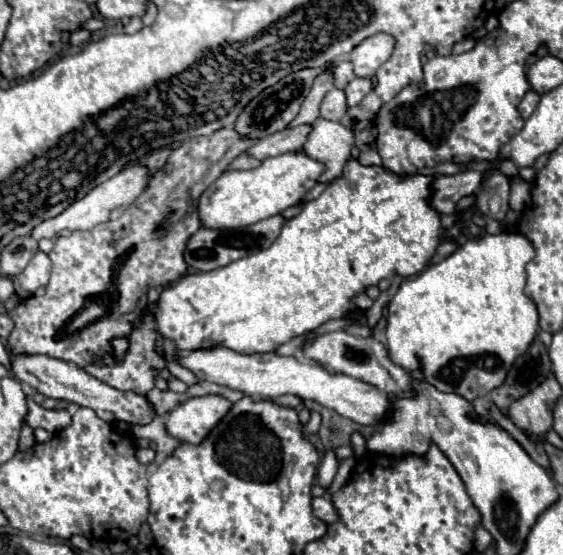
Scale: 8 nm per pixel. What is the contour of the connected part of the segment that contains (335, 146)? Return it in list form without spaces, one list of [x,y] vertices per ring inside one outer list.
[[[318,118],[312,124],[312,132],[302,150],[310,158],[326,164],[326,172],[320,176],[320,182],[332,182],[342,174],[342,166],[350,158],[352,146],[354,134],[348,128],[340,122]]]

